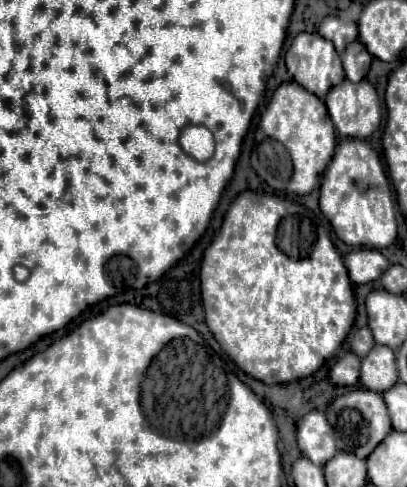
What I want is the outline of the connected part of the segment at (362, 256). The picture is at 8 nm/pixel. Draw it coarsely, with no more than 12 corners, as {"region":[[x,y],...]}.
{"region":[[360,248],[344,256],[350,280],[378,280],[390,262],[378,250]]}

